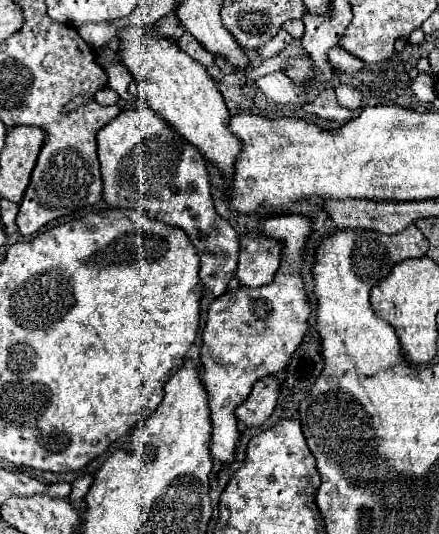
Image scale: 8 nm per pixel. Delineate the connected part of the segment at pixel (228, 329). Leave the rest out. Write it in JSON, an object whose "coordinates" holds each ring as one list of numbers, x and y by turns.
{"coordinates":[[276,215,266,217,260,221,260,231,268,235,270,239,278,239,284,243,282,257,280,257,280,269,276,271,270,285,258,287,258,289,246,289,238,287,234,293,228,291,222,297,218,297,210,309,208,309,208,321,202,333,202,349,200,349,200,361,204,367,202,383,208,393,210,401,210,413,212,413,212,441,210,441,210,453,212,459,216,459,222,465,234,463,236,455,236,439,238,439,238,421,234,417,234,409,248,397,252,385,258,379,264,379,268,375,280,373,296,347,302,343,302,337,308,329,308,315,310,315,310,303,302,285,300,267,302,267,302,247,306,237,310,235,310,219,302,215]]}

